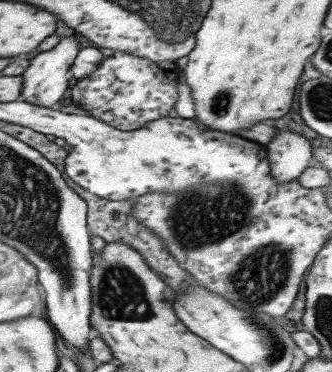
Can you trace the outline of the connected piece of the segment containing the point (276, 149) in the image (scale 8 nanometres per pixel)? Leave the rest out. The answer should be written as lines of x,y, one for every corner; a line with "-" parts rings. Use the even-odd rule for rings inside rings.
280,132
266,146
272,182
284,186
290,182
298,182
300,174
312,164
314,156
310,152
308,140
292,132

